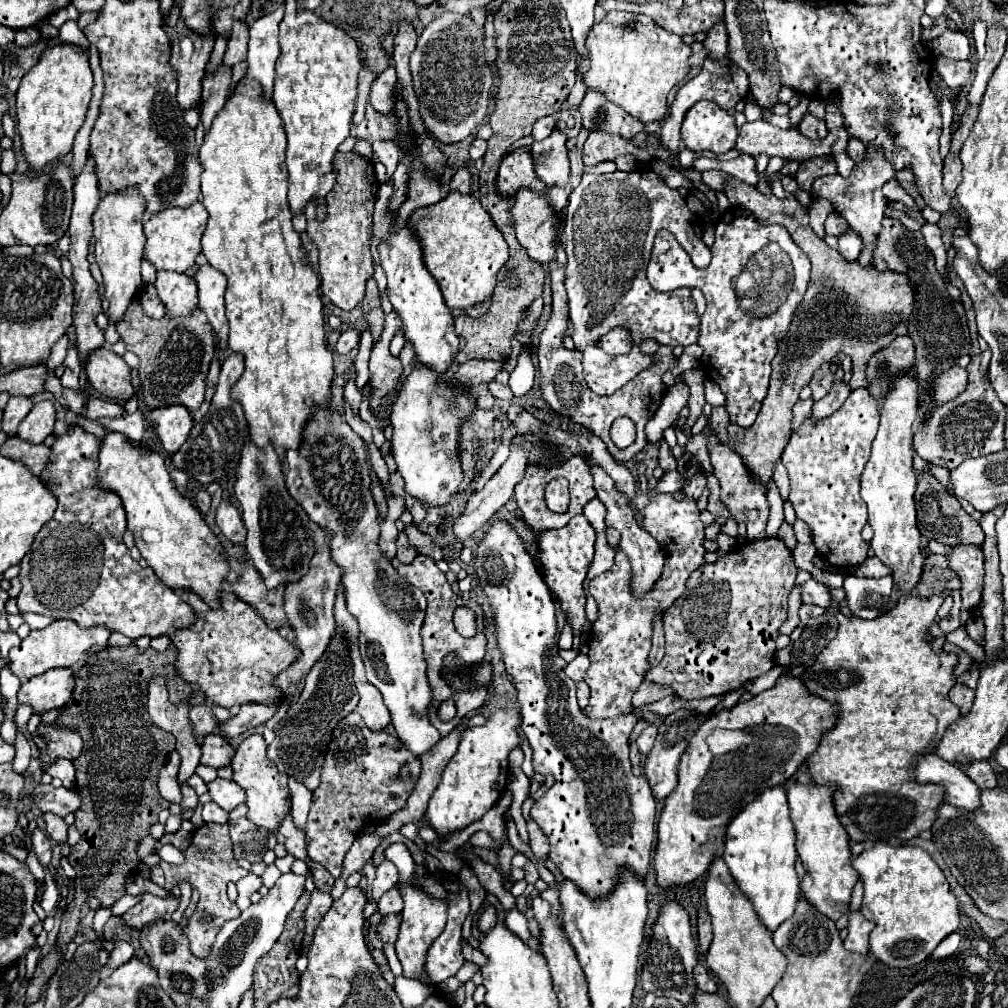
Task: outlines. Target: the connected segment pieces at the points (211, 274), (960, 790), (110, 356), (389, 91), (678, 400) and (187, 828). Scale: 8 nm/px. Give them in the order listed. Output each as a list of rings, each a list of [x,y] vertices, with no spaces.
[[[203,264],[199,272],[195,274],[195,282],[199,286],[199,308],[207,314],[209,324],[213,326],[213,332],[217,334],[219,348],[227,350],[227,316],[225,316],[225,286],[227,280],[221,272],[217,272],[211,264]]]
[[[927,754],[919,760],[915,768],[915,778],[919,782],[933,782],[945,786],[945,798],[955,808],[963,808],[967,812],[975,812],[981,808],[977,784],[955,764],[941,760],[937,754]]]
[[[99,348],[93,352],[83,364],[89,386],[99,394],[117,400],[119,404],[133,398],[135,388],[131,384],[131,368],[125,364],[121,356],[107,348]]]
[[[389,66],[371,84],[369,102],[375,108],[375,112],[389,114],[393,110],[393,104],[395,104],[393,102],[395,100],[395,88],[397,88],[397,74],[395,74],[395,68]]]
[[[681,380],[681,384],[675,384],[673,388],[669,388],[659,410],[645,426],[645,436],[649,442],[659,442],[663,438],[663,430],[669,428],[677,420],[679,412],[687,406],[687,400],[689,400],[689,386],[685,384],[685,380]]]
[[[183,822],[181,828],[175,834],[165,834],[161,840],[162,845],[173,844],[177,850],[185,852],[185,848],[189,848],[189,838],[193,836],[193,824],[191,822]]]

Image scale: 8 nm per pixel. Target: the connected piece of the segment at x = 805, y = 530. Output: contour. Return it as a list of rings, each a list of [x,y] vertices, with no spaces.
[[[797,520],[797,522],[795,522],[795,526],[793,526],[793,530],[795,530],[795,536],[797,536],[797,542],[807,544],[807,542],[811,542],[811,540],[813,540],[813,538],[811,538],[811,532],[809,532],[809,526],[807,526],[805,522]]]

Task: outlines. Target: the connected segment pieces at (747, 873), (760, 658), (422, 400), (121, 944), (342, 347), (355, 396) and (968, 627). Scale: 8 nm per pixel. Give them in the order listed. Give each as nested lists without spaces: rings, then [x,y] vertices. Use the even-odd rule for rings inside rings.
[[[783,786],[765,790],[729,822],[723,860],[727,862],[737,886],[753,902],[755,912],[769,930],[775,930],[783,920],[793,916],[799,900],[799,878],[795,872],[795,828],[789,818],[789,804]]]
[[[763,538],[721,556],[715,564],[705,564],[687,580],[687,594],[681,596],[663,616],[665,658],[647,672],[647,680],[669,686],[683,700],[721,696],[737,690],[749,680],[773,668],[775,640],[779,626],[787,620],[787,596],[795,586],[797,566],[791,552],[779,538]]]
[[[419,364],[405,378],[393,404],[393,458],[405,480],[405,492],[423,504],[443,506],[461,492],[463,470],[459,460],[459,428],[475,412],[469,388],[449,382],[449,372],[433,372]]]
[[[117,941],[114,943],[114,949],[110,953],[107,966],[113,970],[126,963],[135,955],[133,946],[127,941]]]
[[[347,330],[347,332],[343,332],[343,334],[339,337],[339,342],[337,342],[337,346],[335,346],[335,350],[339,352],[339,354],[347,354],[347,352],[351,352],[357,344],[359,344],[359,338],[361,338],[361,330]]]
[[[351,366],[351,378],[347,380],[347,384],[345,384],[345,398],[349,400],[349,404],[351,404],[351,408],[359,414],[359,406],[361,406],[361,398],[363,398],[363,394],[361,394],[361,388],[357,388],[357,384],[355,384],[355,378],[357,378],[357,372],[355,372],[355,368]]]
[[[971,614],[969,620],[963,624],[967,636],[971,636],[971,640],[975,640],[977,644],[985,644],[985,624],[983,624],[983,618]]]

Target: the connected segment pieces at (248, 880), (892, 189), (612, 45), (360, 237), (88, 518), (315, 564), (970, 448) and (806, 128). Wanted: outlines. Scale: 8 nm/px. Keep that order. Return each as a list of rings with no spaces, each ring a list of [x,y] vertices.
[[[249,872],[245,878],[241,878],[237,882],[237,890],[239,890],[239,898],[237,898],[237,906],[239,910],[245,910],[251,906],[251,894],[257,892],[261,888],[261,878],[253,872]]]
[[[889,180],[885,186],[883,186],[883,194],[887,200],[895,200],[895,202],[903,202],[909,210],[919,210],[915,200],[901,188],[901,184],[897,180]]]
[[[609,12],[603,22],[595,24],[587,38],[591,68],[583,76],[587,88],[599,88],[609,100],[621,104],[643,124],[663,120],[669,112],[667,94],[687,72],[691,46],[683,44],[677,34],[669,34],[649,16],[629,12]]]
[[[337,152],[333,160],[337,172],[337,182],[333,190],[325,196],[327,216],[323,222],[317,220],[315,200],[307,204],[307,232],[311,240],[319,246],[319,278],[321,294],[329,298],[341,310],[353,310],[365,296],[365,282],[373,276],[373,256],[369,252],[369,230],[373,222],[375,194],[379,182],[373,172],[373,164],[355,152]]]
[[[73,424],[69,430],[59,436],[53,444],[51,462],[41,472],[41,480],[49,484],[51,492],[57,496],[59,506],[55,516],[41,528],[37,534],[31,550],[21,560],[21,582],[23,588],[17,596],[19,612],[33,612],[45,614],[53,618],[67,618],[75,620],[83,628],[105,624],[113,632],[121,632],[129,638],[157,638],[157,636],[171,636],[179,628],[189,628],[195,624],[197,616],[193,608],[169,586],[165,586],[151,568],[141,568],[129,554],[129,548],[123,544],[125,532],[125,510],[121,498],[115,492],[103,490],[97,484],[97,468],[99,468],[99,448],[101,440],[93,434],[85,432],[81,426]]]
[[[325,544],[323,550],[319,550],[313,556],[309,572],[299,582],[293,582],[293,584],[289,584],[285,588],[285,612],[287,612],[289,622],[291,622],[295,634],[297,634],[295,644],[301,650],[301,656],[295,660],[295,664],[289,666],[285,672],[281,672],[277,676],[277,686],[285,692],[287,702],[293,700],[299,694],[303,676],[321,658],[321,654],[325,652],[325,648],[329,644],[329,638],[331,638],[331,634],[335,630],[333,604],[335,604],[335,594],[337,594],[339,580],[341,580],[341,570],[337,568],[337,564],[333,564],[331,554],[329,554],[329,546]]]
[[[971,356],[967,372],[969,372],[967,388],[955,400],[935,406],[931,412],[927,412],[923,424],[915,432],[915,444],[913,444],[915,452],[925,462],[949,470],[957,468],[967,458],[987,456],[1005,448],[1005,438],[1003,438],[1005,404],[997,400],[997,394],[993,392],[987,374],[981,372],[979,356]]]
[[[809,112],[803,116],[801,124],[799,124],[799,132],[807,138],[825,138],[829,132],[827,132],[827,126],[823,120],[811,116]]]

